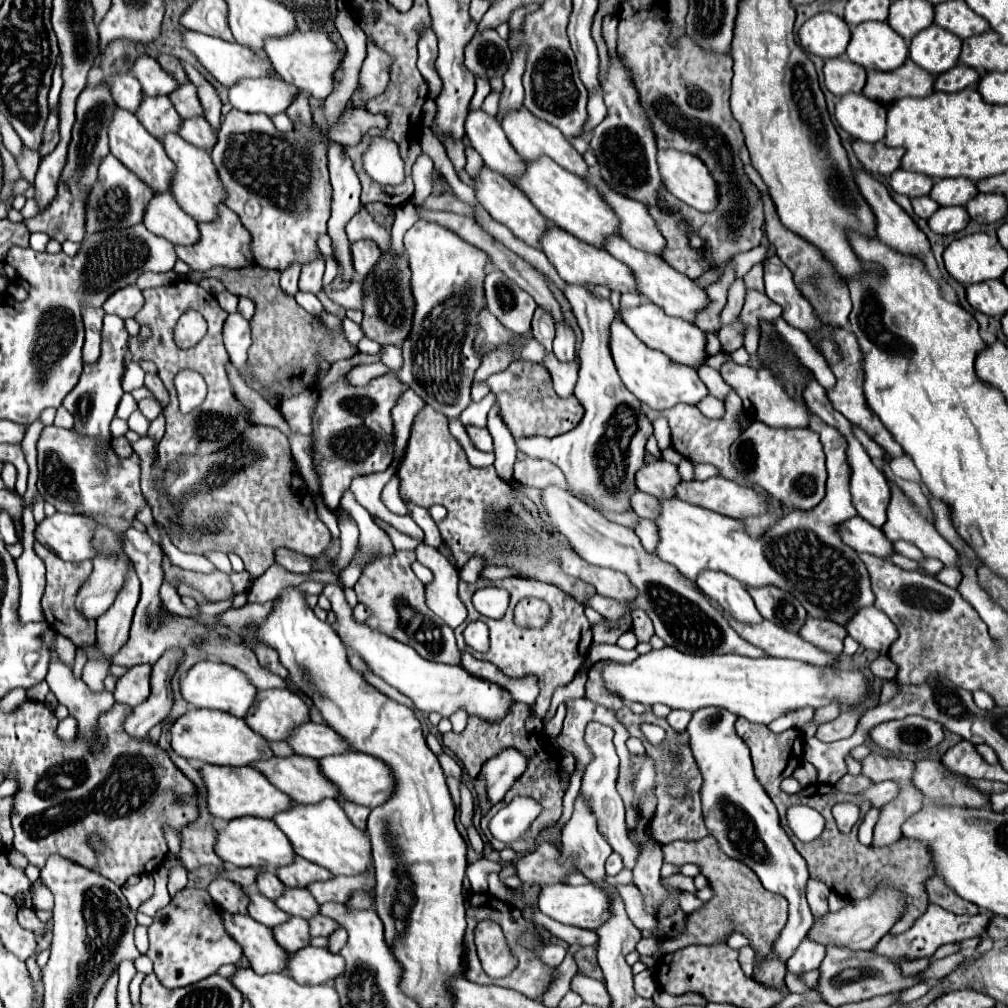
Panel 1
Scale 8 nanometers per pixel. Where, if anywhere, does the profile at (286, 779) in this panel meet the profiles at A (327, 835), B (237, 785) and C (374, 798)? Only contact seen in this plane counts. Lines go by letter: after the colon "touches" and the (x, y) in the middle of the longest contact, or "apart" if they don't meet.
A: touches (315, 803)
B: touches (272, 783)
C: touches (329, 780)

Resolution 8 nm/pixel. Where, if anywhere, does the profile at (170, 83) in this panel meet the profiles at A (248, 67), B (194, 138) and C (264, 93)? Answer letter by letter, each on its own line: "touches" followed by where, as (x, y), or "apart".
A: apart
B: apart
C: apart

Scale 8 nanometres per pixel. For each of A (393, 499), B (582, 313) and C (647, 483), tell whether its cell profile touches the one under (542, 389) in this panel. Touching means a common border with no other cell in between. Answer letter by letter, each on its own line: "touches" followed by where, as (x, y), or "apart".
A: apart
B: touches (561, 433)
C: apart

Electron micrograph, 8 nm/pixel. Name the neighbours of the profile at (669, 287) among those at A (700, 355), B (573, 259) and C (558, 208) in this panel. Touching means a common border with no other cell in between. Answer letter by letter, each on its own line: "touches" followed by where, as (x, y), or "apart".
A: touches (666, 314)
B: touches (627, 266)
C: touches (608, 238)

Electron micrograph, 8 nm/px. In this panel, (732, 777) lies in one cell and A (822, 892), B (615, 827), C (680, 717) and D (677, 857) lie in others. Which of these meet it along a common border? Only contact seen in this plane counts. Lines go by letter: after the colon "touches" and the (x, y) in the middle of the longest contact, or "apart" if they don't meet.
A: touches (807, 900)
B: apart
C: touches (689, 721)
D: touches (764, 887)

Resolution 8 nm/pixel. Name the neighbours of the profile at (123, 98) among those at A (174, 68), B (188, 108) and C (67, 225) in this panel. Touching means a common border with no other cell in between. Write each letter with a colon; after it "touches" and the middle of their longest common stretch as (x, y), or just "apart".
A: apart
B: apart
C: touches (112, 94)

